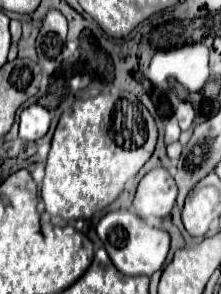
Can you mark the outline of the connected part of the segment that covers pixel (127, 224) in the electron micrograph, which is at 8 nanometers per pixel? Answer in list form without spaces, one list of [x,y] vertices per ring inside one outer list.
[[[124,209],[106,213],[100,219],[96,233],[98,233],[100,241],[104,243],[104,249],[108,251],[112,263],[124,275],[148,275],[150,277],[154,271],[158,271],[164,265],[168,249],[170,249],[170,237],[166,231],[148,227],[138,215],[124,211]]]

